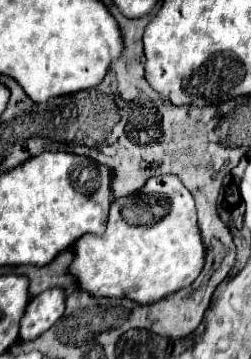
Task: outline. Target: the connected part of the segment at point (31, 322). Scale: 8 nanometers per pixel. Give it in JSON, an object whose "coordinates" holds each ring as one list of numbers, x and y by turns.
{"coordinates":[[50,288,32,298,20,320,20,340,34,340,64,314,64,290]]}

